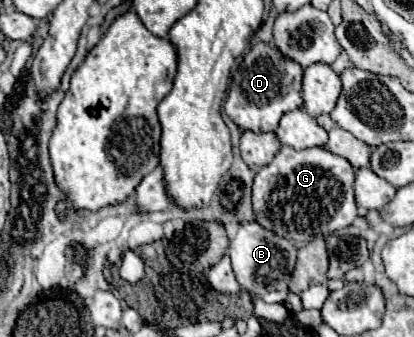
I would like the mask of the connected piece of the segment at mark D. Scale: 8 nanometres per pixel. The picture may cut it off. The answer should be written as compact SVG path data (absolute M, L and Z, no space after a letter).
M258 43L246 53L242 67L232 77L224 111L240 129L248 129L254 133L276 131L278 121L284 113L302 107L300 87L302 67L298 67L298 63L290 63L290 59L282 59L282 55L274 51L274 47Z

